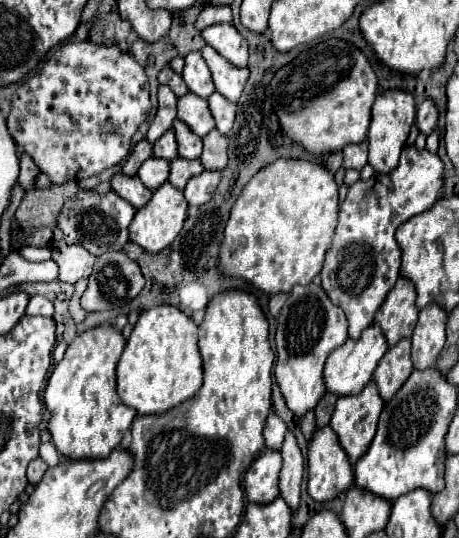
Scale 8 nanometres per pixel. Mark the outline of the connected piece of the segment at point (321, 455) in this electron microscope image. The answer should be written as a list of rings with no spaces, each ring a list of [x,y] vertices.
[[[331,426],[319,428],[309,442],[309,496],[317,502],[331,500],[353,484],[351,462]]]

